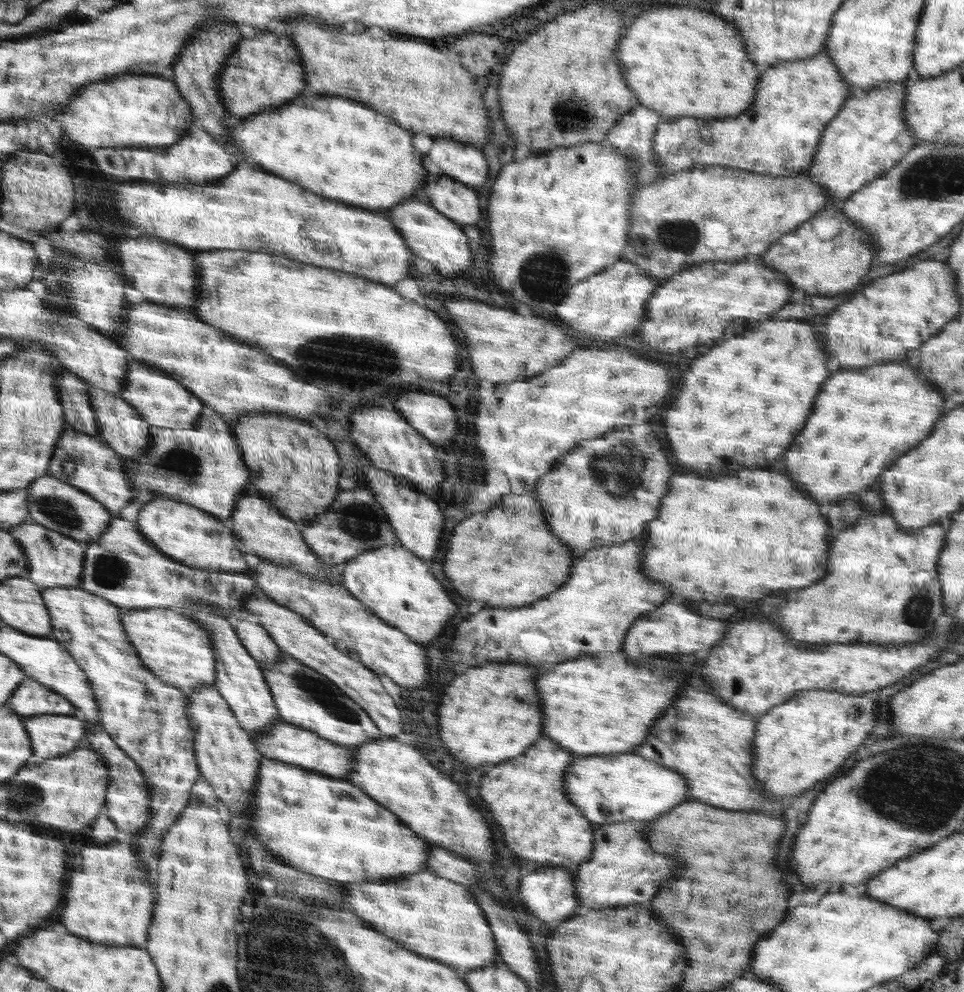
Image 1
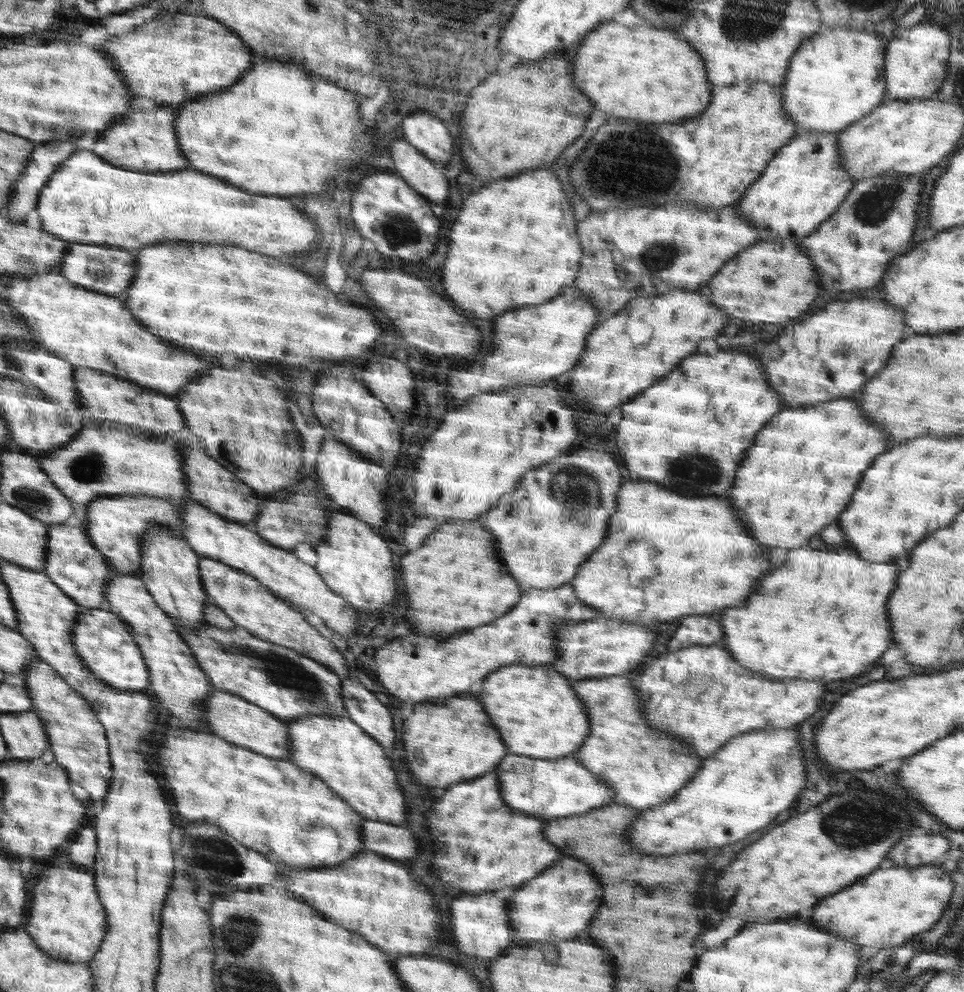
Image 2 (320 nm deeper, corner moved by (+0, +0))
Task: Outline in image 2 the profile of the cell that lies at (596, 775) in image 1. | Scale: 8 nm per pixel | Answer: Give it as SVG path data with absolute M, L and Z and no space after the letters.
M507 754L494 771L500 778L501 797L505 804L536 818L573 817L613 804L613 790L574 756L541 759Z

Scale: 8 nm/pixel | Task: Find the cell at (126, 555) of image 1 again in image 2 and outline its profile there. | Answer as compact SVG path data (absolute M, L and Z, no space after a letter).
M74 512L67 524L49 525L48 550L46 553L43 573L57 583L59 587L74 602L87 609L103 608L105 602L105 586L113 572L113 567L105 561L105 555L97 551L97 547L90 542L87 534L87 512Z

